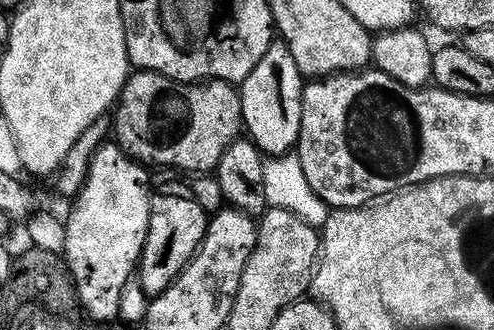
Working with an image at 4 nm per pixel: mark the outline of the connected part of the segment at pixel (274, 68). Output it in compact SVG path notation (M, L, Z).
M272 41L261 59L238 84L246 134L255 140L264 156L286 155L298 144L301 129L301 97L305 77L293 61L293 53L281 41Z

